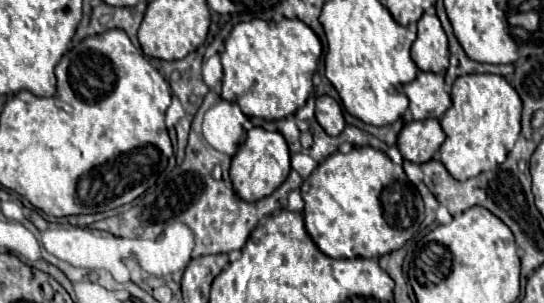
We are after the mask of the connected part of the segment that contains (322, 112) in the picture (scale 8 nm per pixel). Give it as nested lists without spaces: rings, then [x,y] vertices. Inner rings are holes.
[[[322,95],[316,99],[316,119],[320,123],[320,127],[328,133],[328,135],[338,135],[344,129],[344,115],[342,115],[342,107],[336,99]]]

